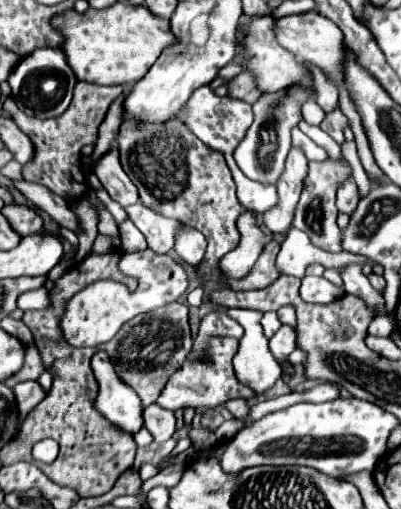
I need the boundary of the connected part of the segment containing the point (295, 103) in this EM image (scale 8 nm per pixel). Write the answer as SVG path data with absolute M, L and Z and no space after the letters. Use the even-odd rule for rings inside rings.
M293 85L277 93L263 93L253 103L253 115L255 115L253 125L249 127L245 139L235 149L235 161L249 179L261 183L277 183L277 177L283 173L285 157L291 149L291 129L297 127L301 121L303 103L313 97L315 97L313 87Z

